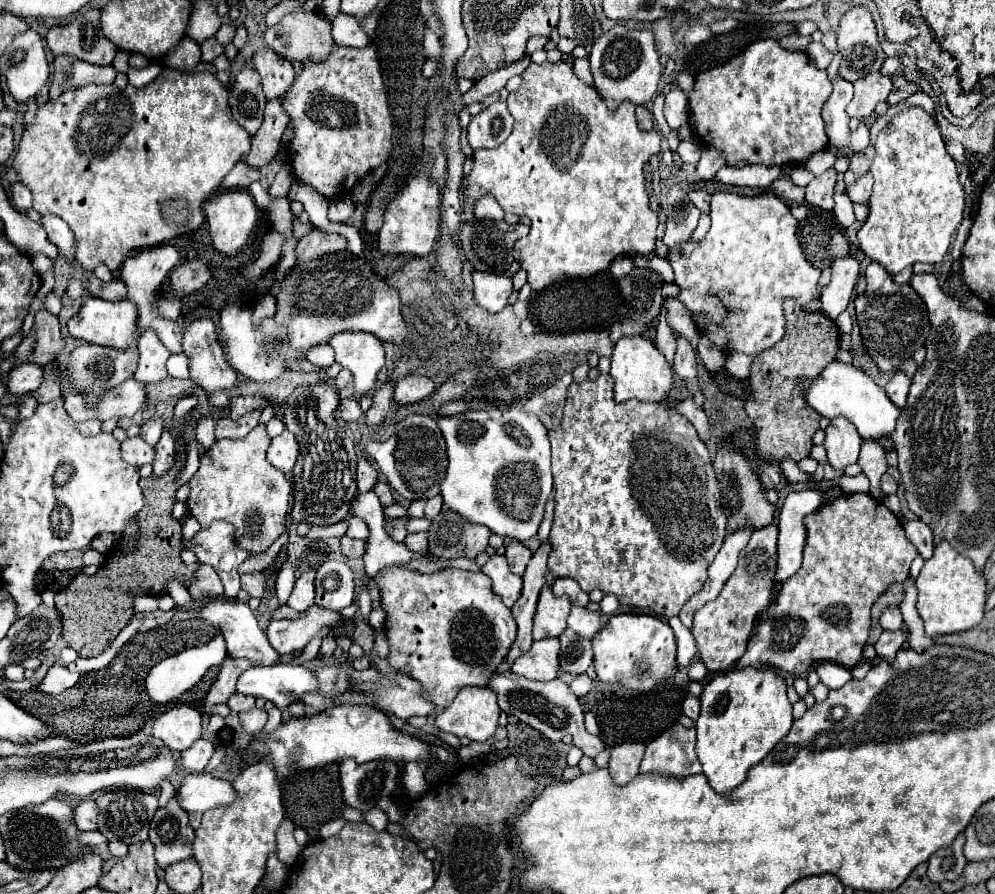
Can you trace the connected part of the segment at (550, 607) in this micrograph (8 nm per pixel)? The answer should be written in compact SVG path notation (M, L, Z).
M543 586L537 602L537 614L533 620L533 638L543 640L549 636L559 636L565 630L569 608L571 604L565 596L555 598L551 586Z

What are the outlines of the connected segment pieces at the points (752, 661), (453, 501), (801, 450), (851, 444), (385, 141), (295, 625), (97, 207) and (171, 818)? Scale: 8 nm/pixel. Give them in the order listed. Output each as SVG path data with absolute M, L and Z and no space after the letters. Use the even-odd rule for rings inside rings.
M847 494L831 504L815 510L805 518L807 546L801 570L783 582L775 602L761 614L749 648L735 668L775 668L793 676L803 676L817 662L835 662L853 668L861 662L863 648L871 630L871 606L887 590L889 584L901 582L909 576L909 566L917 556L917 548L905 536L899 520L875 498L867 494Z
M523 410L463 412L437 418L437 422L443 430L449 454L447 476L441 484L445 504L469 524L483 524L493 534L517 542L533 538L553 490L551 444L545 426Z
M785 300L783 310L787 316L785 336L773 348L755 356L749 372L753 402L745 402L745 411L757 430L759 456L775 462L781 458L799 462L809 456L811 438L819 430L819 414L805 402L803 386L809 386L829 362L837 360L839 330L823 312L803 312L793 300Z
M835 418L835 420L831 420L825 434L827 436L825 436L823 446L827 450L831 468L845 470L851 464L857 464L861 438L851 422L847 422L845 418Z
M373 44L365 48L339 48L333 46L327 62L305 62L305 70L297 76L291 90L283 98L283 108L291 118L295 136L291 140L291 166L295 176L313 186L325 198L339 198L351 192L351 188L373 168L383 164L391 154L393 118L387 106L387 94L383 84L381 66L377 60L377 48Z
M313 604L309 610L303 612L303 616L295 620L271 620L265 634L273 650L277 650L283 656L291 652L301 652L305 644L313 636L317 636L323 628L333 628L339 622L341 622L339 612L325 610Z
M163 68L161 74L143 88L135 88L131 84L127 84L125 90L119 90L115 84L85 86L85 88L77 88L77 90L67 90L57 100L39 106L37 114L35 114L35 122L29 124L23 132L23 138L21 138L21 144L13 158L11 168L19 174L19 180L25 186L29 186L29 190L33 192L33 208L39 214L43 214L43 216L55 214L69 224L69 228L73 230L73 234L77 238L75 260L85 270L93 270L99 262L107 264L109 270L117 270L131 250L151 248L151 246L169 242L179 234L197 230L205 220L203 210L201 210L203 202L221 186L221 180L229 174L229 170L233 170L233 166L241 160L241 156L245 156L249 152L249 148L251 148L251 136L229 114L229 90L215 78L215 74L211 74L211 72L189 74L189 72L181 72L175 68Z
M173 798L167 808L159 808L153 816L149 842L155 844L155 860L159 868L167 868L181 860L193 858L195 830L189 824L187 812Z

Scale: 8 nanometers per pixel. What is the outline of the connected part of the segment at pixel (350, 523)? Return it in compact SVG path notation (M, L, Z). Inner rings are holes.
M347 516L345 522L347 522L347 532L345 534L349 538L361 538L361 540L365 540L369 536L369 528L367 528L367 524L363 520L359 520L355 516Z

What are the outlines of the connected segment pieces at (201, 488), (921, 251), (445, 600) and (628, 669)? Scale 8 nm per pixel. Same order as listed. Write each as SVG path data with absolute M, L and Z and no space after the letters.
M257 426L241 440L217 440L201 458L199 470L189 480L191 494L187 498L189 514L199 520L201 526L209 526L215 520L227 520L231 522L241 538L241 546L247 548L251 554L265 552L285 530L285 516L289 510L289 492L291 486L281 470L275 470L269 466L265 452L269 448L271 438L265 432L265 426Z
M909 106L909 108L901 110L901 112L899 112L897 116L893 116L891 122L879 132L879 136L875 138L875 158L873 158L873 164L871 164L871 174L873 174L873 178L875 178L875 186L873 186L873 194L871 194L871 198L869 198L869 204L867 204L867 206L869 206L869 216L867 216L867 220L863 222L863 226L859 228L859 232L857 232L861 252L863 252L869 260L879 262L881 266L885 266L889 274L899 274L903 268L913 268L913 266L919 264L919 262L923 262L923 264L939 264L939 262L943 260L943 256L947 254L947 250L949 250L953 232L959 228L959 224L961 224L961 220L963 220L963 198L965 198L965 192L963 192L963 188L961 188L961 184L959 184L957 164L953 162L953 158L951 158L951 156L947 154L947 150L945 150L945 142L943 142L943 138L941 138L941 134L939 134L937 122L935 122L921 106Z
M389 566L375 576L375 582L381 590L381 606L387 612L385 628L391 644L387 660L395 670L409 670L411 676L429 690L427 694L439 710L453 702L457 690L465 686L485 686L489 676L497 672L497 666L509 654L517 634L517 624L513 622L511 610L501 602L501 596L493 594L491 582L483 572L447 568L437 574L419 574Z
M617 614L593 636L593 662L597 678L617 682L635 692L651 690L675 668L675 634L669 624L645 614Z

